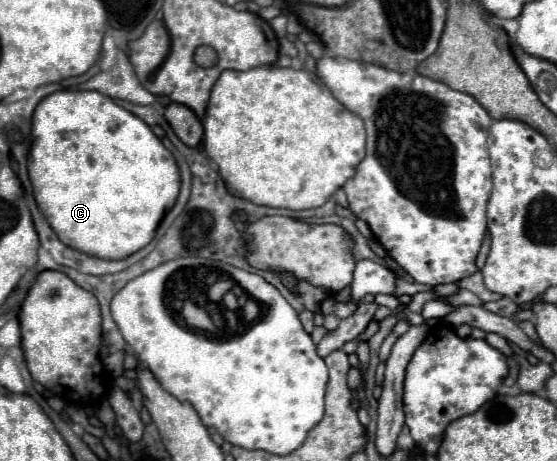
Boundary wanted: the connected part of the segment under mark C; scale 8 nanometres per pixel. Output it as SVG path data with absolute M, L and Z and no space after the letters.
M57 91L37 105L31 135L29 179L33 195L39 211L65 245L99 259L125 259L155 237L163 215L177 201L179 167L145 121L99 91Z

